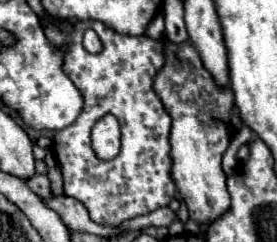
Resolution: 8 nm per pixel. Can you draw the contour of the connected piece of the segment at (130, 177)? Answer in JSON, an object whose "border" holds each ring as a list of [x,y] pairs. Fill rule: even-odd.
{"border":[[[45,16],[41,18],[41,26],[55,48],[65,46],[61,68],[77,86],[85,102],[79,118],[71,126],[55,132],[51,146],[63,174],[63,194],[79,200],[89,210],[91,220],[105,226],[121,226],[125,220],[167,206],[177,196],[169,154],[171,116],[153,90],[153,80],[167,60],[165,44],[145,34],[117,34],[97,20],[71,22],[67,18]],[[61,22],[69,22],[73,30],[61,30]],[[87,28],[93,28],[103,44],[103,50],[97,54],[87,52],[81,44]],[[107,114],[113,114],[121,126],[121,150],[113,160],[97,158],[91,148],[91,128]]]}

